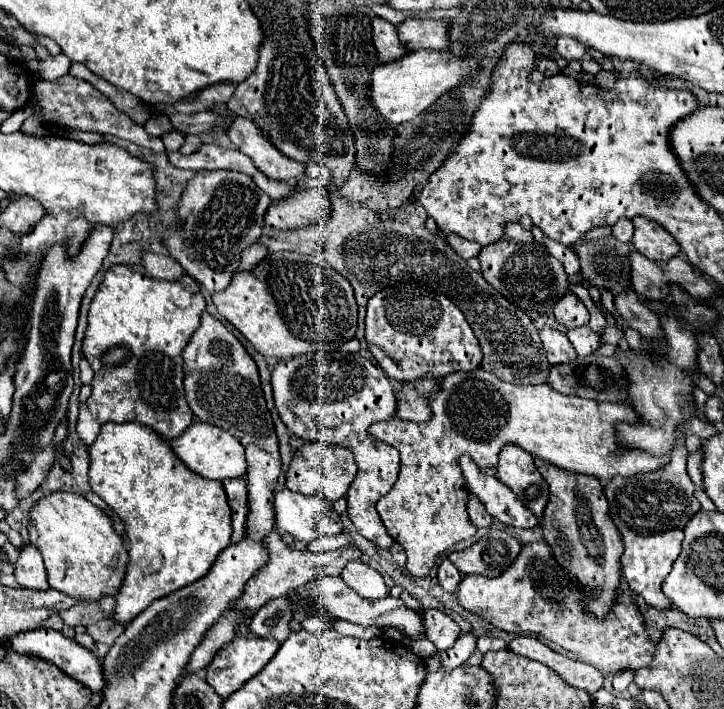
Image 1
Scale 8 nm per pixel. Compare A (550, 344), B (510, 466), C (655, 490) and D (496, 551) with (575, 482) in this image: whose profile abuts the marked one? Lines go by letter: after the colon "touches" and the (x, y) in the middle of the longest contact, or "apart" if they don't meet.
A: apart
B: touches (547, 485)
C: touches (615, 527)
D: apart

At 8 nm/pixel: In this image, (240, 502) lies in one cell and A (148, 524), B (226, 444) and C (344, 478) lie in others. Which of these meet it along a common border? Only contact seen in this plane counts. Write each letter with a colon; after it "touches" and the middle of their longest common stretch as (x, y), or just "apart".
A: touches (230, 510)
B: touches (233, 477)
C: apart

